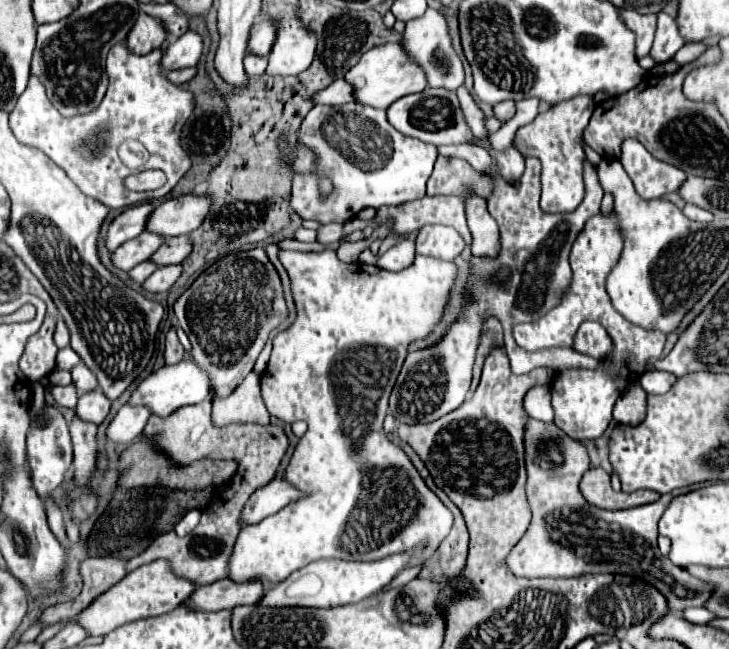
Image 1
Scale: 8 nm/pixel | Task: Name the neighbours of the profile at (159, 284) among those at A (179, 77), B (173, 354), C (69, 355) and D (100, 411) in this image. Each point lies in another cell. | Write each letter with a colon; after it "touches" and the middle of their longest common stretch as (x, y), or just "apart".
A: apart
B: apart
C: apart
D: apart

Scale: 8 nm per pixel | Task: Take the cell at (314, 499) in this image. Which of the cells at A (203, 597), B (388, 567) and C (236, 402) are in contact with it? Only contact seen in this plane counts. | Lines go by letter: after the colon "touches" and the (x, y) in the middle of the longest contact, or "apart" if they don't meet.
A: touches (246, 581)
B: touches (344, 560)
C: touches (261, 397)

